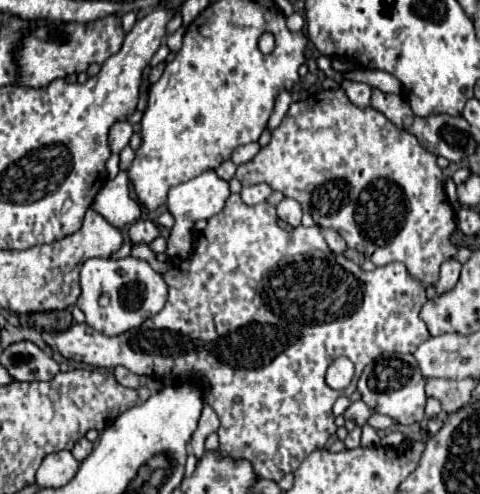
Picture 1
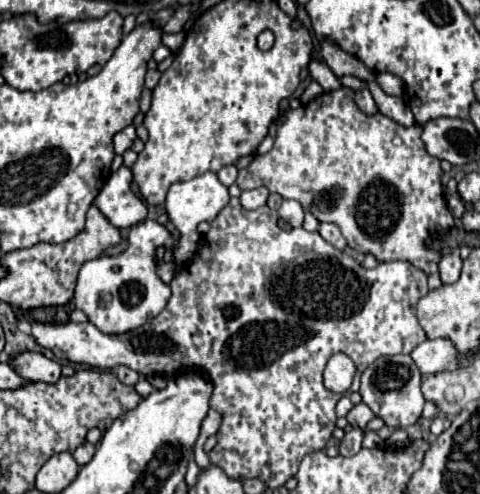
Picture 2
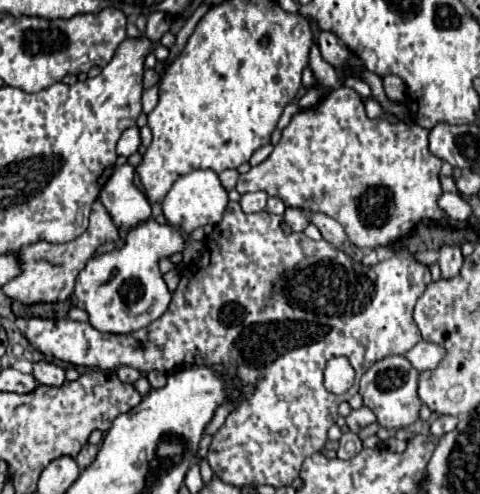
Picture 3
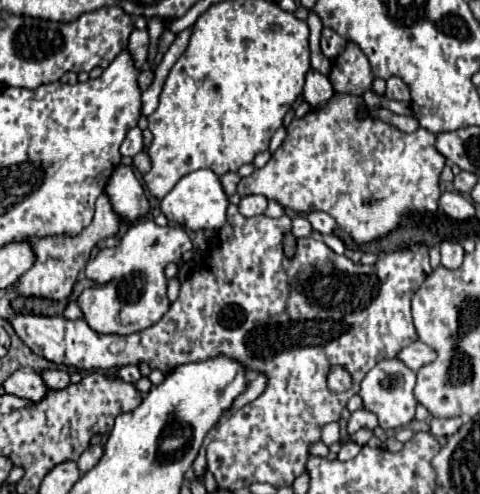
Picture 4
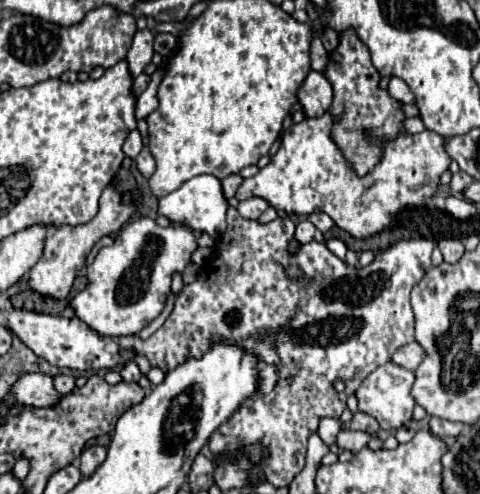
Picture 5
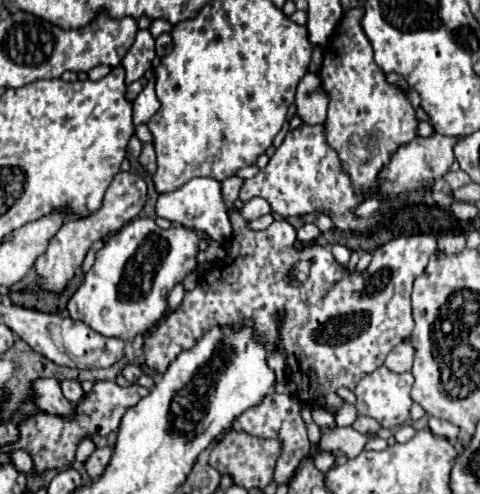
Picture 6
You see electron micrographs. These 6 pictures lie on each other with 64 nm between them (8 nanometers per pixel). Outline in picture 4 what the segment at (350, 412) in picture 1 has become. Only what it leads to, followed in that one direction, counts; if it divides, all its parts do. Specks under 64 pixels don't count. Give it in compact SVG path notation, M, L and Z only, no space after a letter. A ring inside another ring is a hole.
M356 410L356 412L352 412L350 414L350 418L348 418L348 434L354 434L354 432L358 432L360 428L370 428L370 430L374 430L378 426L378 420L376 420L376 414L372 414L372 412L368 412L368 410Z

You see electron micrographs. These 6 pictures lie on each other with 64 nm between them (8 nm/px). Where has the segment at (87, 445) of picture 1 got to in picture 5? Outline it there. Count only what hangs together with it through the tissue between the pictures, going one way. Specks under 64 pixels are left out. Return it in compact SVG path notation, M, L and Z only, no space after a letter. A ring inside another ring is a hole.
M94 444L90 448L86 448L80 456L80 472L82 476L90 476L106 458L106 448L100 444Z

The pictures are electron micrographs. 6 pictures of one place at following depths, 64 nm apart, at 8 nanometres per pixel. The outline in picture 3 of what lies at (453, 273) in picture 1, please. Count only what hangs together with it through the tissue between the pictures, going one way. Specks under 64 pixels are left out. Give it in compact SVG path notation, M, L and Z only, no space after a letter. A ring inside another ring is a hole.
M444 246L440 250L438 266L442 270L442 278L454 278L454 276L458 276L458 272L462 268L462 252L460 252L460 246Z

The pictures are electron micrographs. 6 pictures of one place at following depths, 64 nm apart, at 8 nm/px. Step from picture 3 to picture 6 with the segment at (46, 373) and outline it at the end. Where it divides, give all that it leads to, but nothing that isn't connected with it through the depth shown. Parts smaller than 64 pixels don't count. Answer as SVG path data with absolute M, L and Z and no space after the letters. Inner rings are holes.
M62 380L60 382L60 388L62 388L62 394L72 402L72 404L78 404L84 396L84 390L80 386L80 382L76 380Z

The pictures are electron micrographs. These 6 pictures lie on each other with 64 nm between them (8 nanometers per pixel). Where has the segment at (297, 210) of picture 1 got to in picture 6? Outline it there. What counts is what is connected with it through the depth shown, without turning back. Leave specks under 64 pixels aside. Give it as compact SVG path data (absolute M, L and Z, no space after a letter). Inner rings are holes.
M304 224L302 228L298 228L298 240L300 242L312 242L318 234L320 234L320 230L314 224Z

